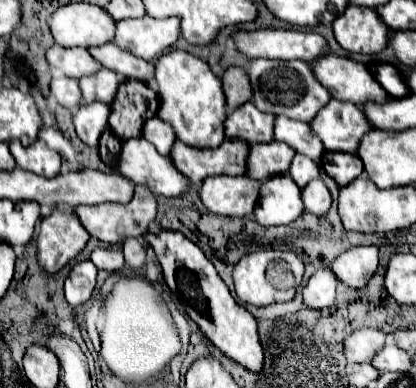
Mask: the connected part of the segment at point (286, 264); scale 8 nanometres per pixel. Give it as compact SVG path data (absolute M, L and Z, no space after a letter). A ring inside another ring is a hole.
M285 250L249 252L233 268L235 292L241 302L247 302L253 306L269 306L275 302L289 302L295 298L295 292L301 286L303 272L305 272L303 260L295 252L285 252Z

